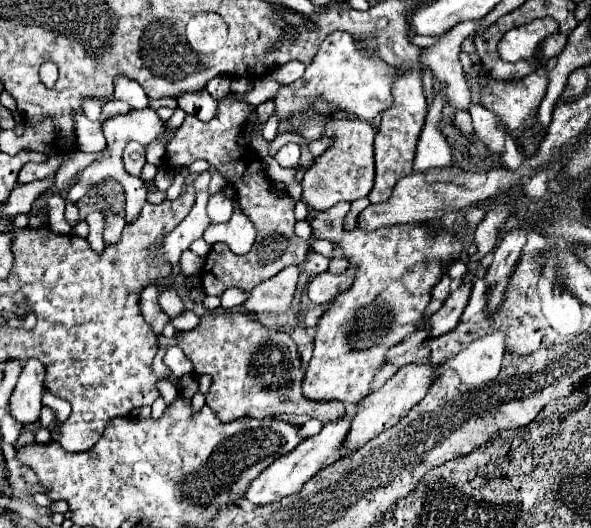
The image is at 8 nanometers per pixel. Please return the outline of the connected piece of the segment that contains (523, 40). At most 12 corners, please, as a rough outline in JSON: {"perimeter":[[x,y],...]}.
{"perimeter":[[553,18],[509,30],[499,42],[505,62],[533,60],[545,36],[557,32]]}

